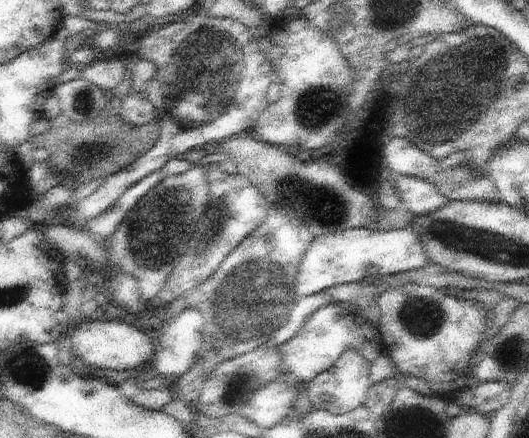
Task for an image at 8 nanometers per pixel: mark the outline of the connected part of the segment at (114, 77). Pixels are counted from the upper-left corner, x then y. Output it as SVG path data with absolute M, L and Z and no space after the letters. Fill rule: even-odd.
M95 60L90 65L82 67L81 78L89 80L91 83L98 85L108 94L115 89L127 75L125 64L121 61L111 60Z

